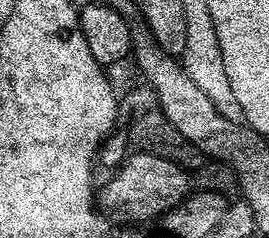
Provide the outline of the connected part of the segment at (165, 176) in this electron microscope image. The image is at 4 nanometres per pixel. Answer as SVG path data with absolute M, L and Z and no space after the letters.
M132 152L97 193L97 201L108 214L120 213L123 217L132 217L143 221L146 217L158 218L167 213L189 192L187 186L188 170L164 157L152 153Z

